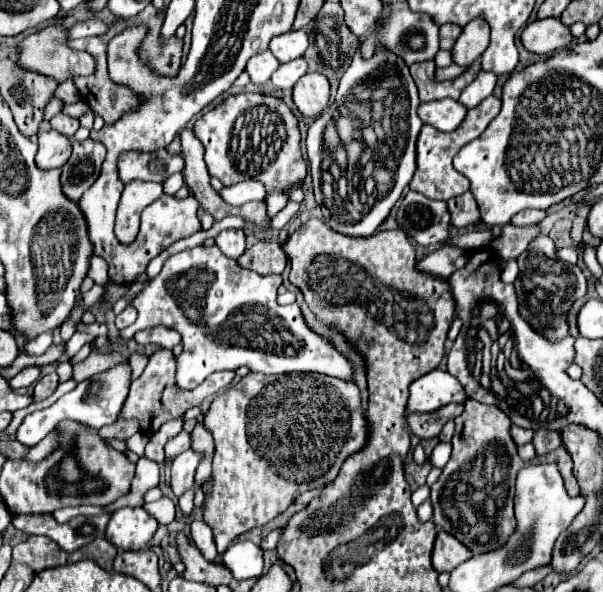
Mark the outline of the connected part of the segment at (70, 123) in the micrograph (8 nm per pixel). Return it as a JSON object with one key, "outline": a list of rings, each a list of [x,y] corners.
{"outline":[[[57,114],[55,118],[51,118],[51,126],[53,126],[57,132],[73,138],[73,134],[75,134],[77,128],[79,128],[79,120],[77,120],[77,118],[71,118],[71,116],[65,116],[65,114]]]}

